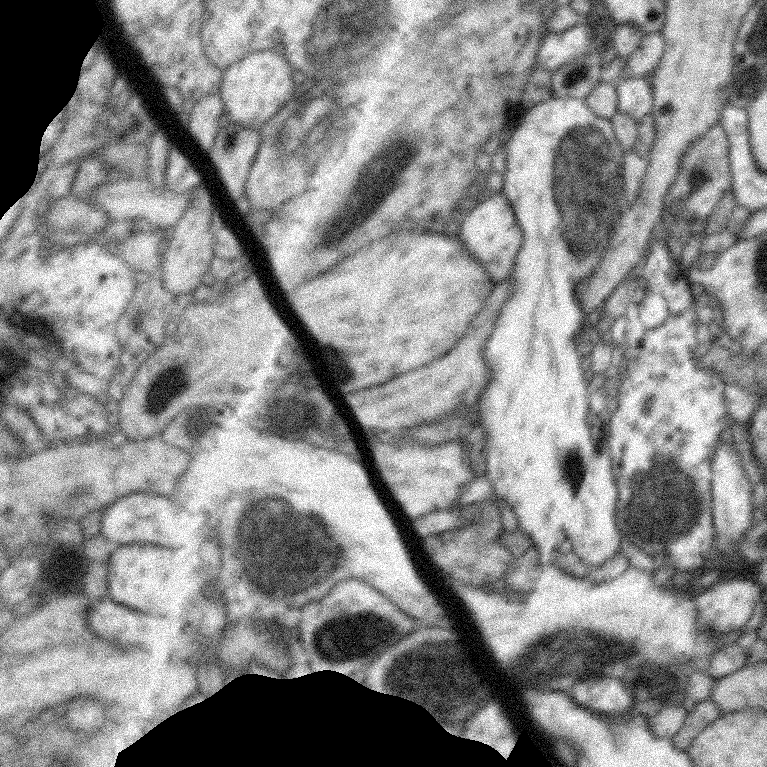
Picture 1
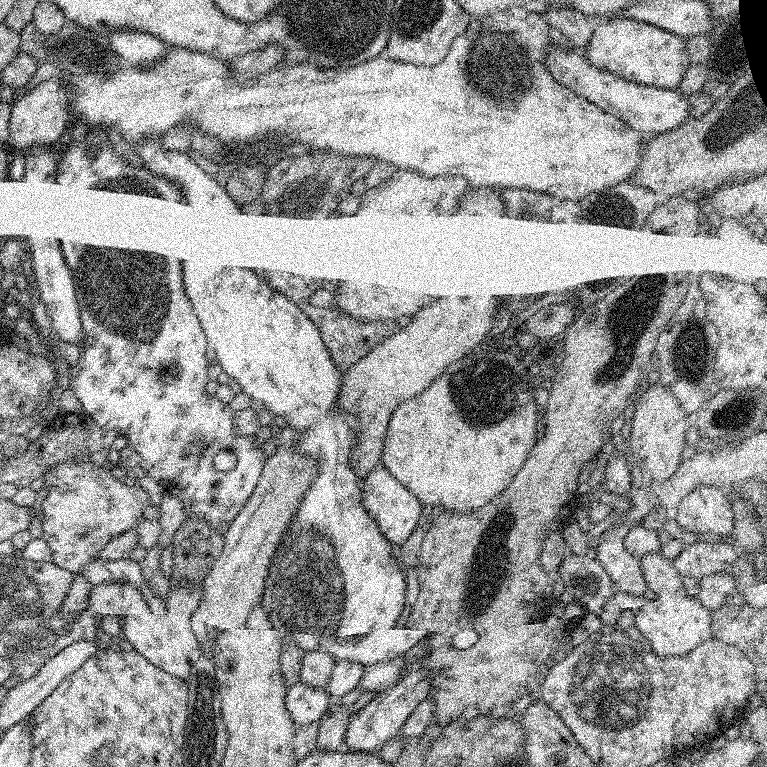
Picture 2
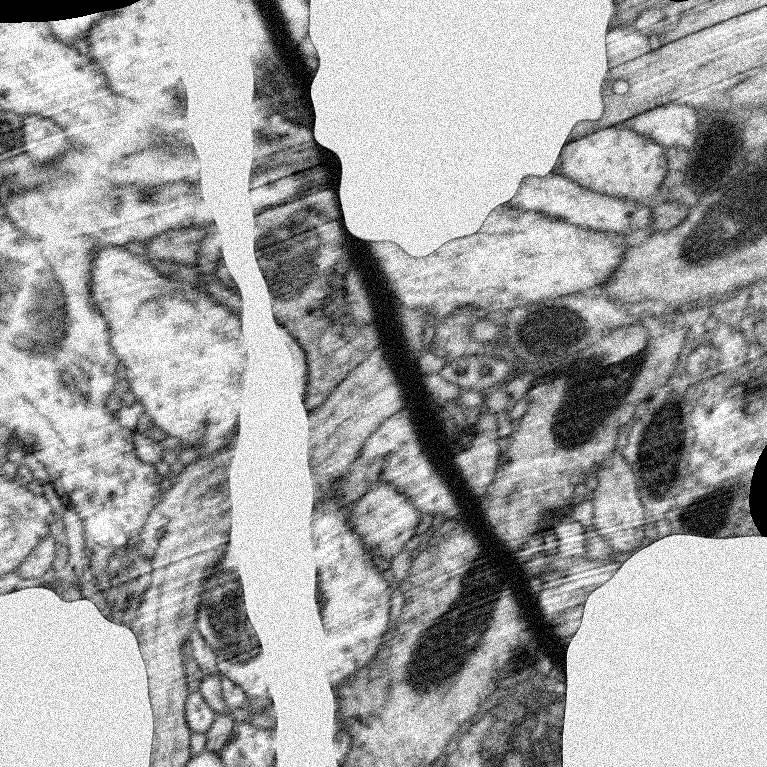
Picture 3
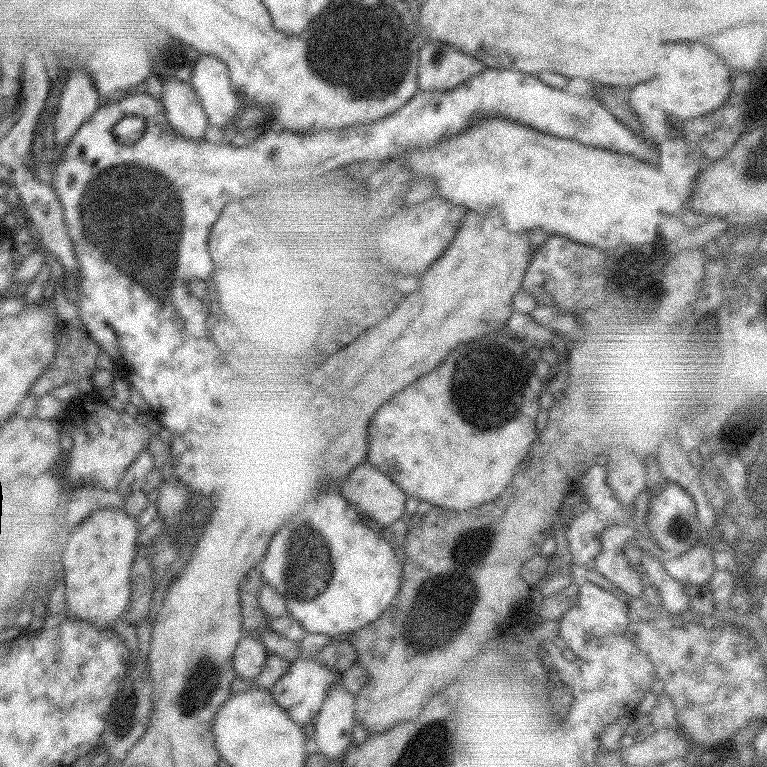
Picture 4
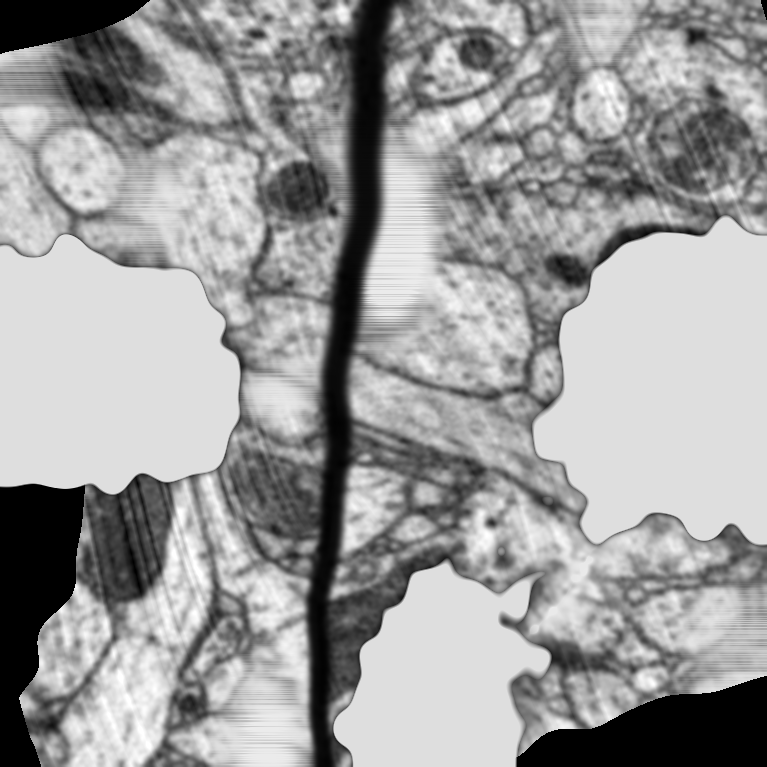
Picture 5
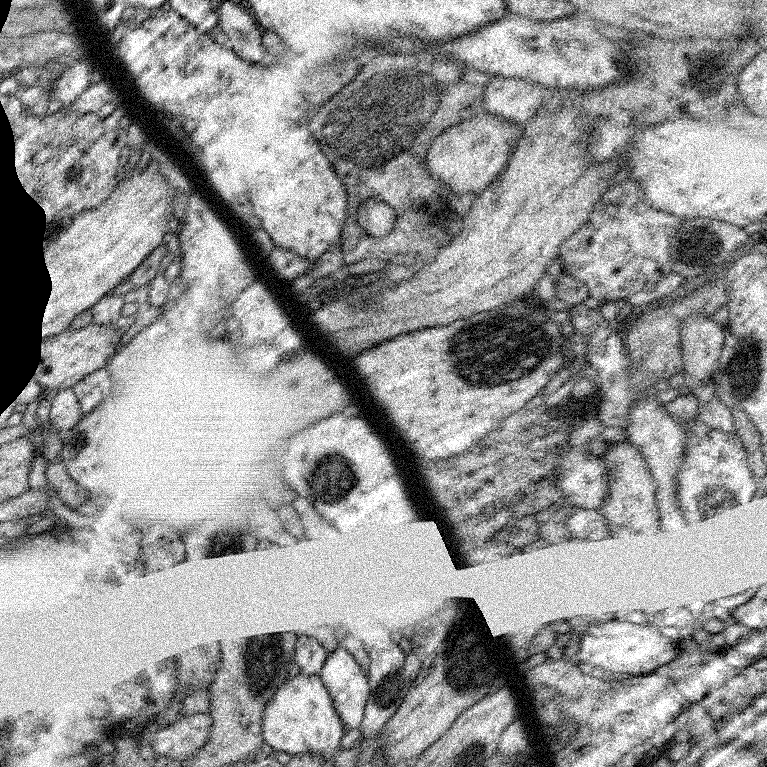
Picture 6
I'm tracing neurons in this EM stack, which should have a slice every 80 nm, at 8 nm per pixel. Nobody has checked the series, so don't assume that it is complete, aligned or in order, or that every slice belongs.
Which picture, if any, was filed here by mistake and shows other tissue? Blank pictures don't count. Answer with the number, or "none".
none

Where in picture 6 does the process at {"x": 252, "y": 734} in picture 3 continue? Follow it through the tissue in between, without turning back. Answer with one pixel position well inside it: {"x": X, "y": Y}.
{"x": 351, "y": 692}

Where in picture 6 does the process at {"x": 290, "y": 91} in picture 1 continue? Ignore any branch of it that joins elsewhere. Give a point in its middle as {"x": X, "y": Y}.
{"x": 626, "y": 648}

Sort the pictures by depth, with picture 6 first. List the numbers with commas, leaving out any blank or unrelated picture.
6, 5, 4, 3, 2, 1

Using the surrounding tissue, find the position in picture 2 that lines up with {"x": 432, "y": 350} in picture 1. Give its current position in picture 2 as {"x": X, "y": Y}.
{"x": 410, "y": 412}

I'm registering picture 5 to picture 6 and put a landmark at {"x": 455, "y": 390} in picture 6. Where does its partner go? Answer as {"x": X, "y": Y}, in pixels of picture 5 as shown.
{"x": 441, "y": 313}

